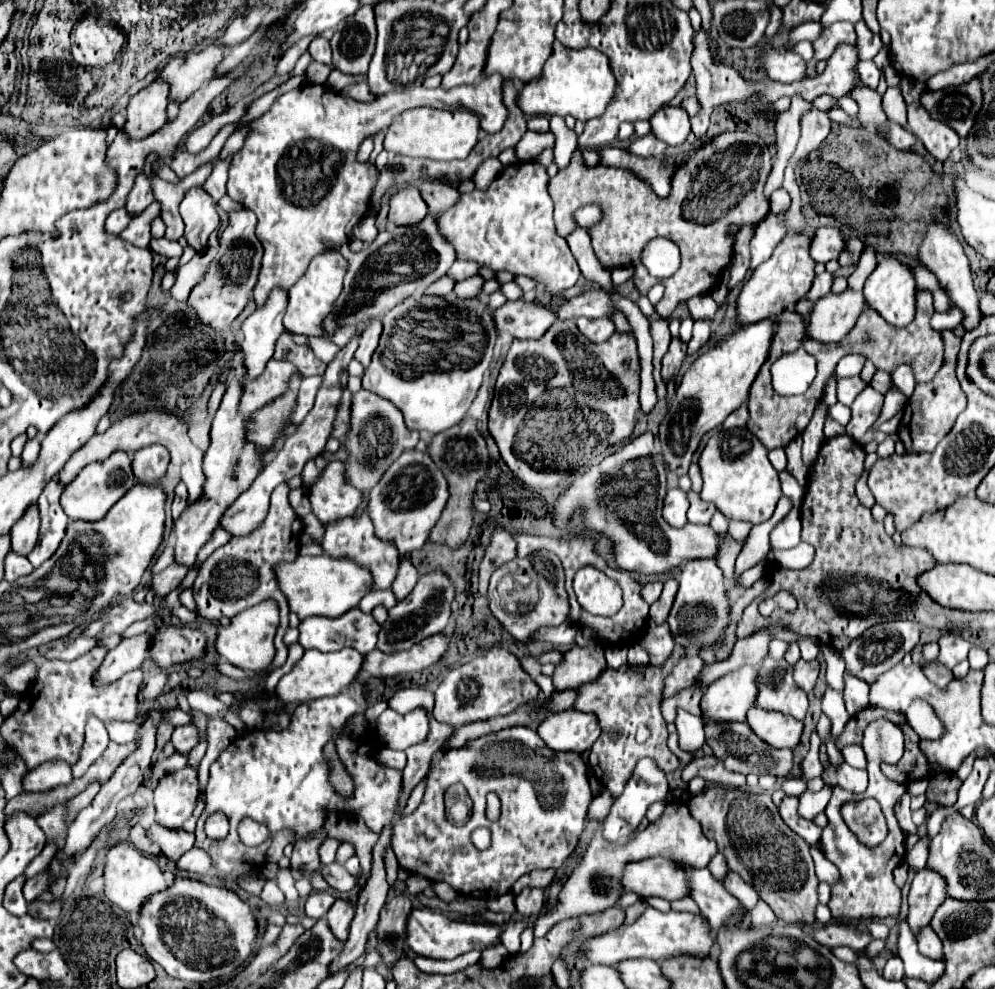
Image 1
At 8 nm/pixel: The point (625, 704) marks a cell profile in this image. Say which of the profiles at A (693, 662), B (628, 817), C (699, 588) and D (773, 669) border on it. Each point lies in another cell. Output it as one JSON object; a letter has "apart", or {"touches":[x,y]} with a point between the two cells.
{"A":{"touches":[669,674]},"B":{"touches":[634,769]},"C":{"touches":[683,645]},"D":"apart"}

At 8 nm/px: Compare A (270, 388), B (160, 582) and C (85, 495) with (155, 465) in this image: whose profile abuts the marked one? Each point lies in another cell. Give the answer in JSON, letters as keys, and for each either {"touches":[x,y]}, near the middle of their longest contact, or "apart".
{"A":"apart","B":"apart","C":{"touches":[132,469]}}

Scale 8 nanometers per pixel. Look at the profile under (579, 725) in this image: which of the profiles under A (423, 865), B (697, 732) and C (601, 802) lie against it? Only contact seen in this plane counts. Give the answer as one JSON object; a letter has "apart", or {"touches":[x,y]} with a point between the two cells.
{"A":{"touches":[554,749]},"B":"apart","C":"apart"}

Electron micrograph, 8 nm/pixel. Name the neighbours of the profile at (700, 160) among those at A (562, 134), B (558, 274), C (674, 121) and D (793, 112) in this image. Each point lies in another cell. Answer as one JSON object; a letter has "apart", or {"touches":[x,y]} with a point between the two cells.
{"A":{"touches":[569,160]},"B":{"touches":[553,210]},"C":"apart","D":{"touches":[767,178]}}

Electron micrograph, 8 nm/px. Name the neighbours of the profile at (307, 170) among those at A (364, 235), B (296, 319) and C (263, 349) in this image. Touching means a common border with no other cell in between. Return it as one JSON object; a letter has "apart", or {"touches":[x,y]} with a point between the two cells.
{"A":{"touches":[356,224]},"B":{"touches":[307,270]},"C":{"touches":[270,293]}}

